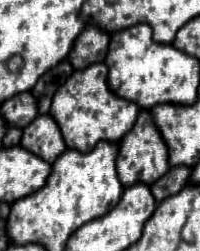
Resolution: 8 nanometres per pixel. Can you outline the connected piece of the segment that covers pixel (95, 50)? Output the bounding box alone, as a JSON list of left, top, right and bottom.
[67,25,109,71]

